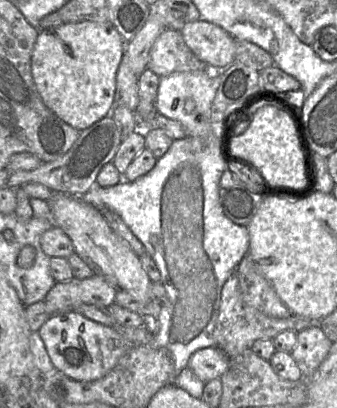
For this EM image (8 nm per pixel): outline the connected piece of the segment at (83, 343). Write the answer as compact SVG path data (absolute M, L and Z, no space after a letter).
M77 311L51 315L38 333L53 366L77 381L88 382L104 377L133 346L114 328L93 321Z

